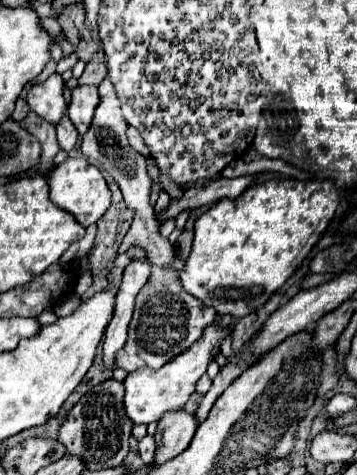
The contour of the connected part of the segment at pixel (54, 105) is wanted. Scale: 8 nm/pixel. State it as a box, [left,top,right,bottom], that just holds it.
[27,72,67,124]

